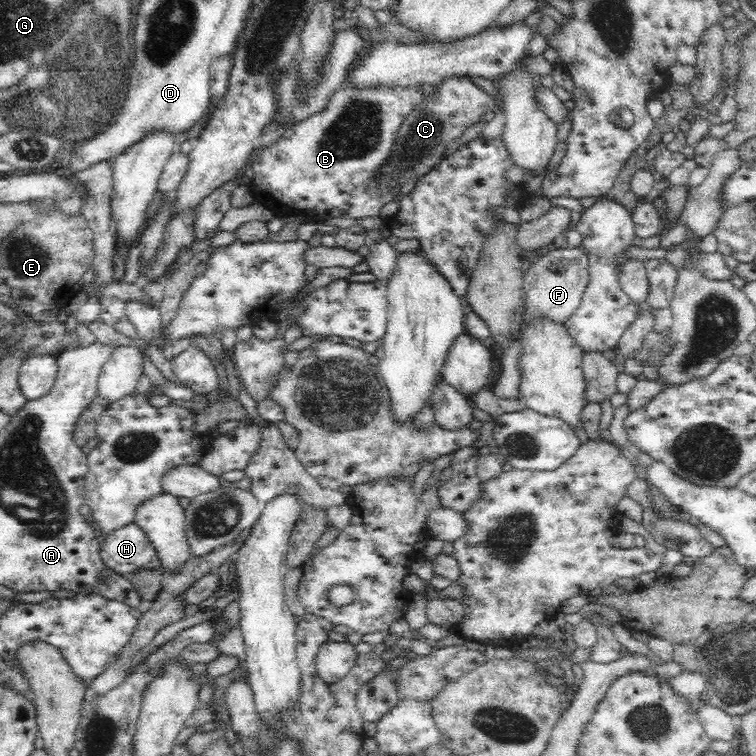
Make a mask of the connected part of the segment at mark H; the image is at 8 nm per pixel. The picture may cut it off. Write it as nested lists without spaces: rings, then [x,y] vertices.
[[[135,522],[112,530],[101,539],[100,544],[103,562],[122,576],[140,568],[162,568],[154,546]]]

